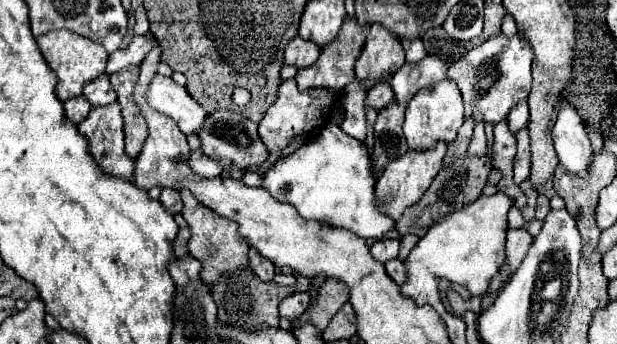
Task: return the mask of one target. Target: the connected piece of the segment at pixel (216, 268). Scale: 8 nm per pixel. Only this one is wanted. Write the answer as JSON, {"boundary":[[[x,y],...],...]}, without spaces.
{"boundary":[[[182,190],[180,194],[182,194],[182,200],[184,200],[182,216],[188,222],[190,232],[192,232],[192,238],[188,242],[188,250],[190,250],[190,256],[194,256],[194,258],[198,258],[202,262],[202,274],[200,274],[202,280],[206,284],[214,284],[214,282],[218,282],[218,278],[224,272],[246,268],[248,266],[248,248],[250,246],[244,242],[244,238],[240,238],[236,222],[232,222],[228,218],[222,218],[222,216],[216,216],[214,210],[200,204],[192,196],[192,192]]]}

